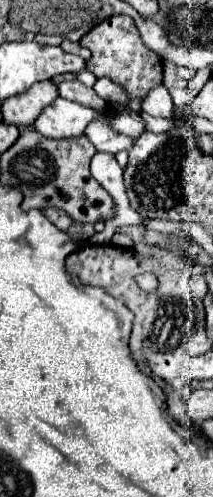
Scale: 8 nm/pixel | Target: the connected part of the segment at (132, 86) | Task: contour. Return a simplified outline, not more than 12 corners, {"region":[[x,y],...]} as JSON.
{"region":[[129,16],[83,36],[89,70],[121,84],[131,100],[163,80]]}

